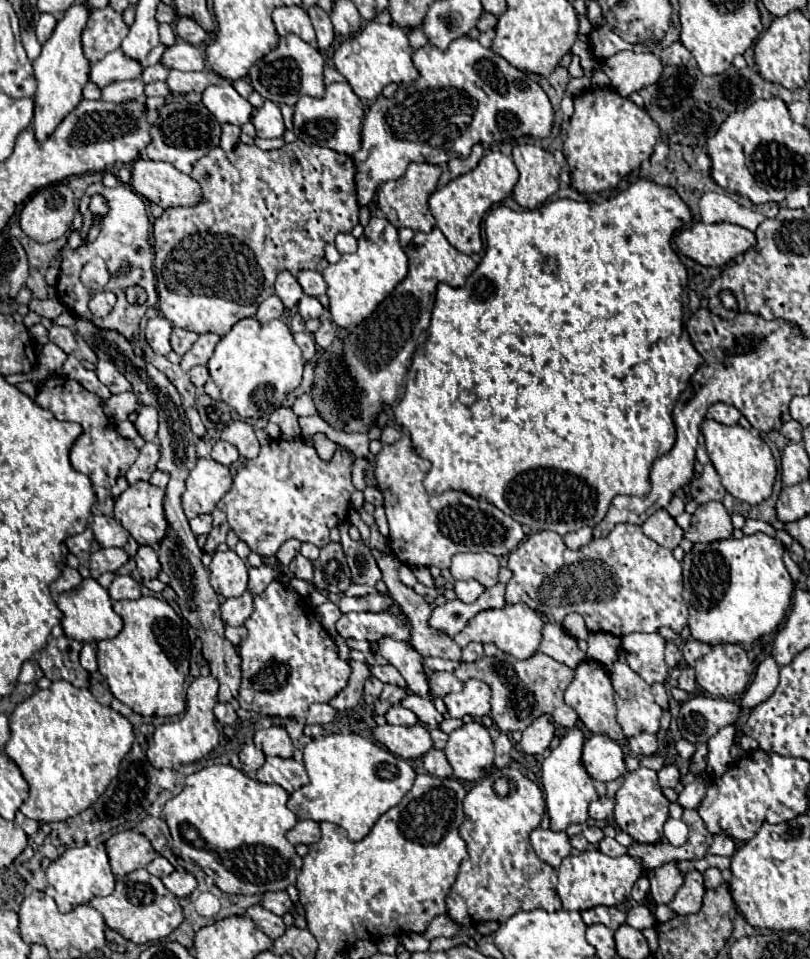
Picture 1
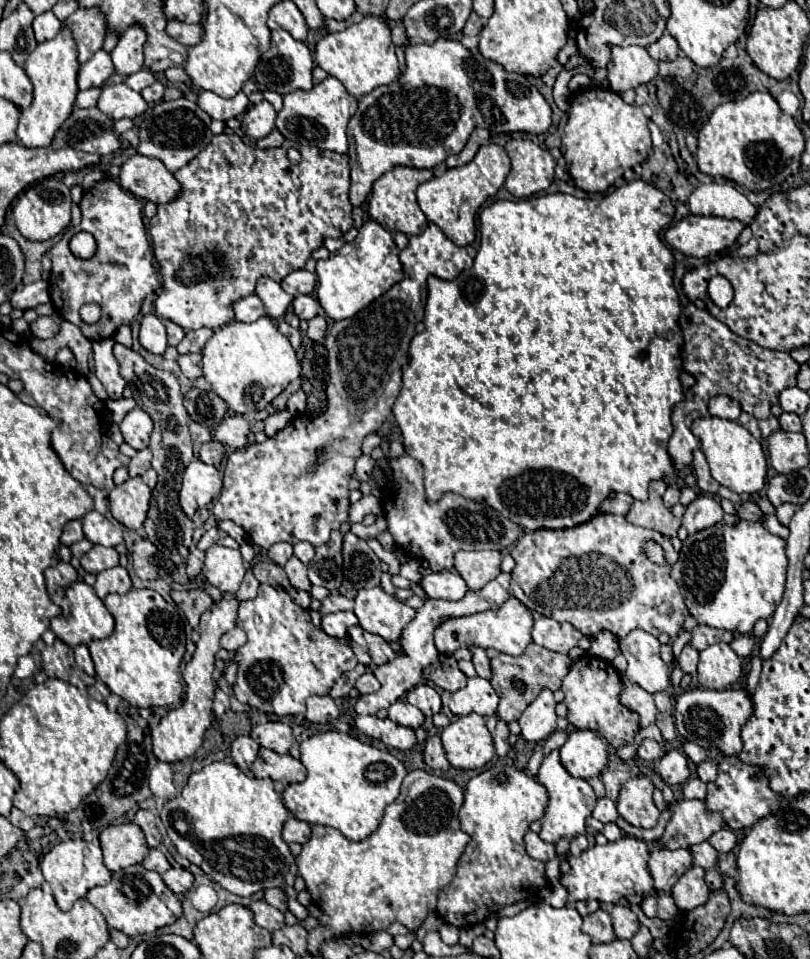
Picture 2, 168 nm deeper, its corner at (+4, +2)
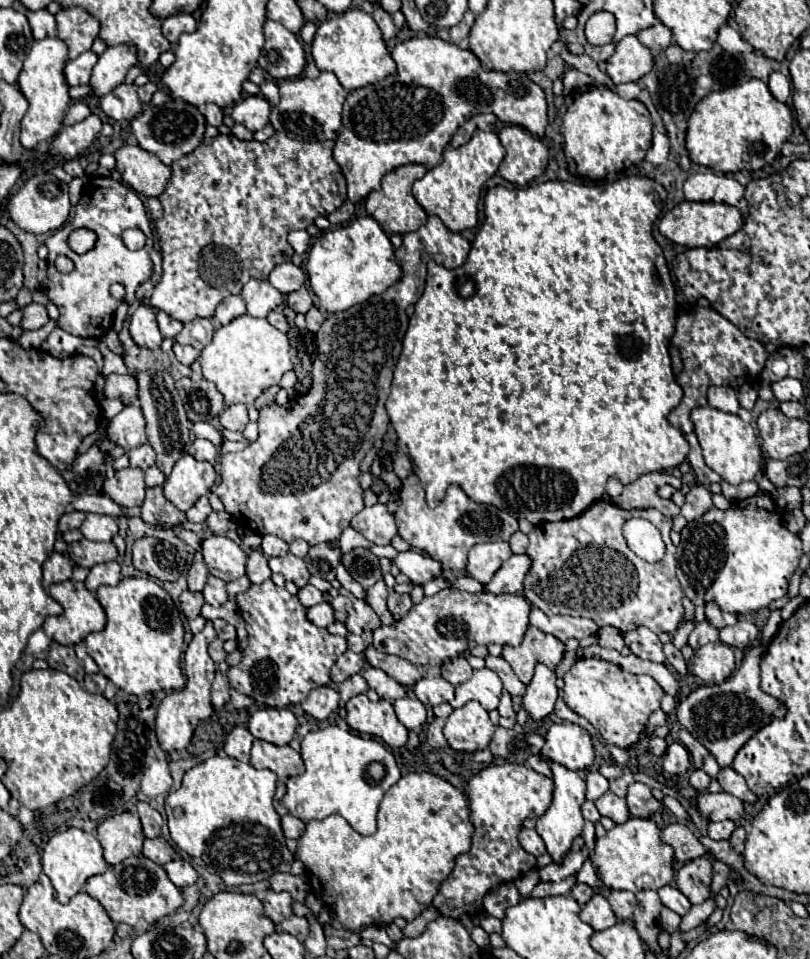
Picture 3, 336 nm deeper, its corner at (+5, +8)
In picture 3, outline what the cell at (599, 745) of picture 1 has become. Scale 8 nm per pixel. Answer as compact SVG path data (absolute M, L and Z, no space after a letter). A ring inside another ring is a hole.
M554 723L546 731L542 755L572 771L584 771L596 761L590 733L574 723Z

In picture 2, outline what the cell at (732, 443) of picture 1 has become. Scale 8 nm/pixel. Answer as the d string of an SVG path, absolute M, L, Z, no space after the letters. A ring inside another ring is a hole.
M709 415L695 419L691 423L691 431L695 437L699 437L701 451L705 453L707 463L711 467L711 475L715 475L717 483L739 495L751 495L763 489L767 475L767 459L761 443L747 431L747 427L729 419L719 419Z

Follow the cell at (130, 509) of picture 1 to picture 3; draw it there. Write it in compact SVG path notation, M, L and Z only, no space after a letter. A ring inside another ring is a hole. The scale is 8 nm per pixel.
M120 469L112 479L104 481L104 493L122 509L140 507L144 501L144 471L142 469Z

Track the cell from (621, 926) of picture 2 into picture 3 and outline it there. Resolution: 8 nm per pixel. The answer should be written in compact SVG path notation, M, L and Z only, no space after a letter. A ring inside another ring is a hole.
M610 891L608 903L616 915L618 921L626 921L634 917L634 907L636 907L636 897L630 891Z

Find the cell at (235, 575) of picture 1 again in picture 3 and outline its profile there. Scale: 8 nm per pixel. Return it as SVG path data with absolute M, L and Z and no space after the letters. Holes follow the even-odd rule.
M210 535L202 543L202 555L208 571L222 581L236 581L244 575L246 553L226 535Z

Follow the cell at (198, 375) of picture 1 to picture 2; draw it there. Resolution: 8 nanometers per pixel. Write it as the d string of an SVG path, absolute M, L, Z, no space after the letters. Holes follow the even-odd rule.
M201 353L179 355L179 357L177 357L177 363L179 363L183 375L185 375L187 379L191 379L191 381L203 375L203 373L201 373L201 369L203 369L203 367L201 367Z

